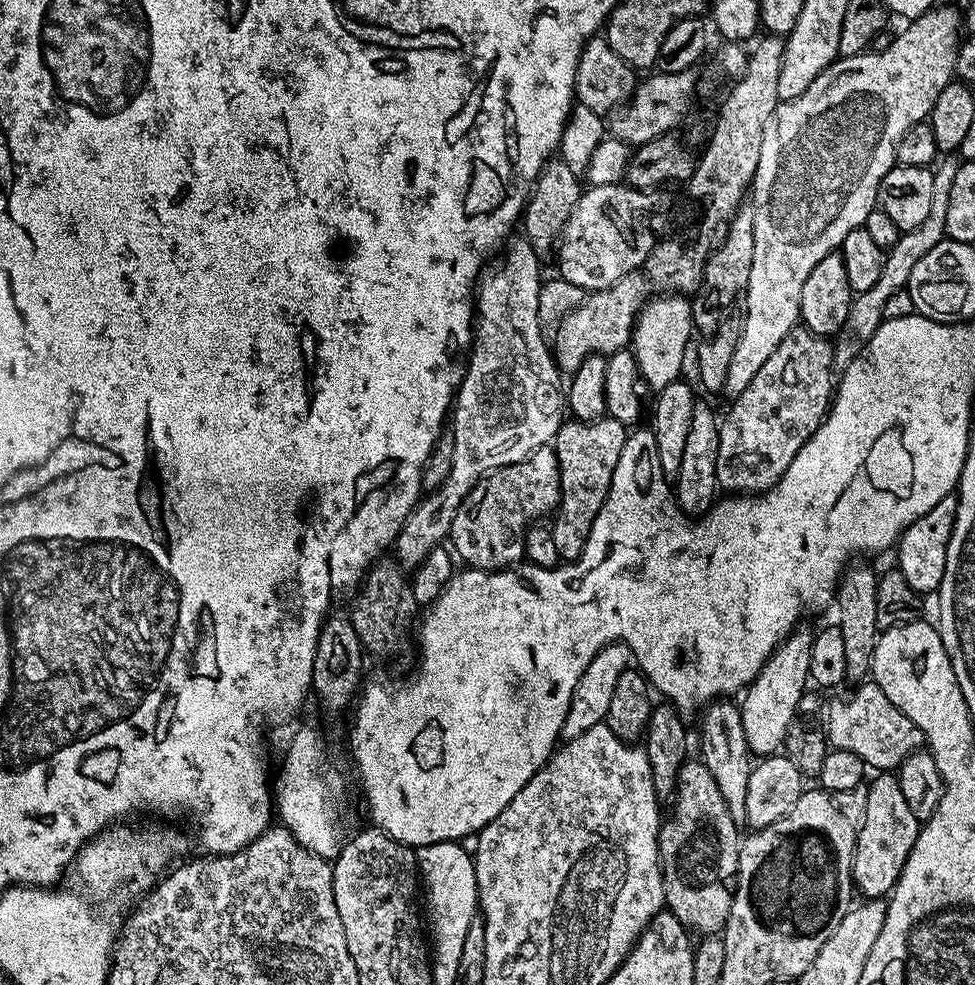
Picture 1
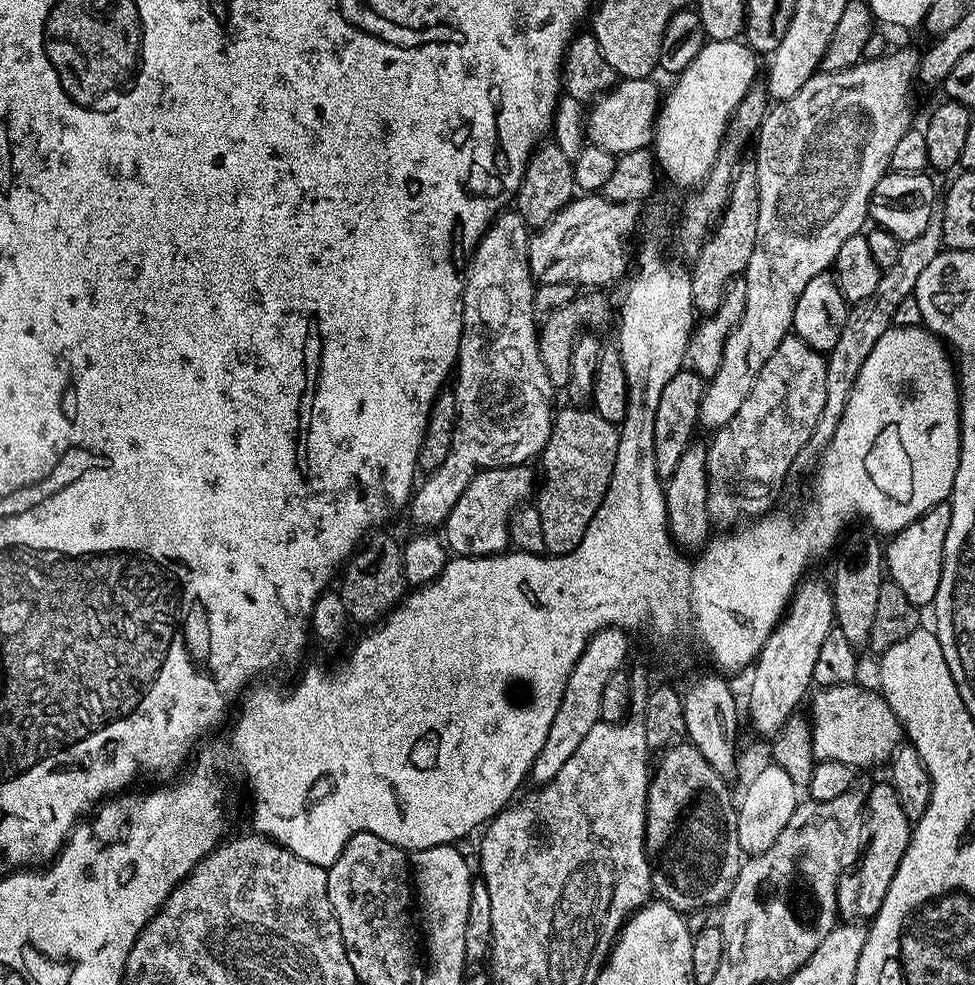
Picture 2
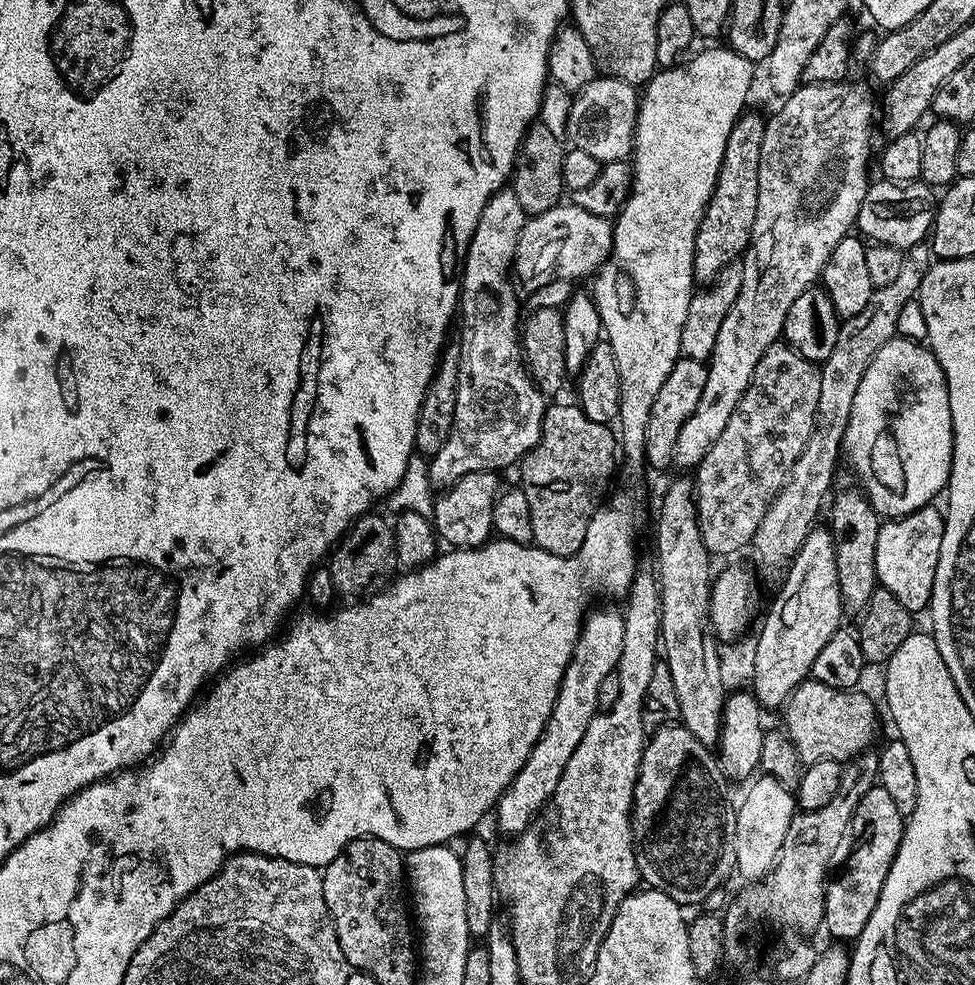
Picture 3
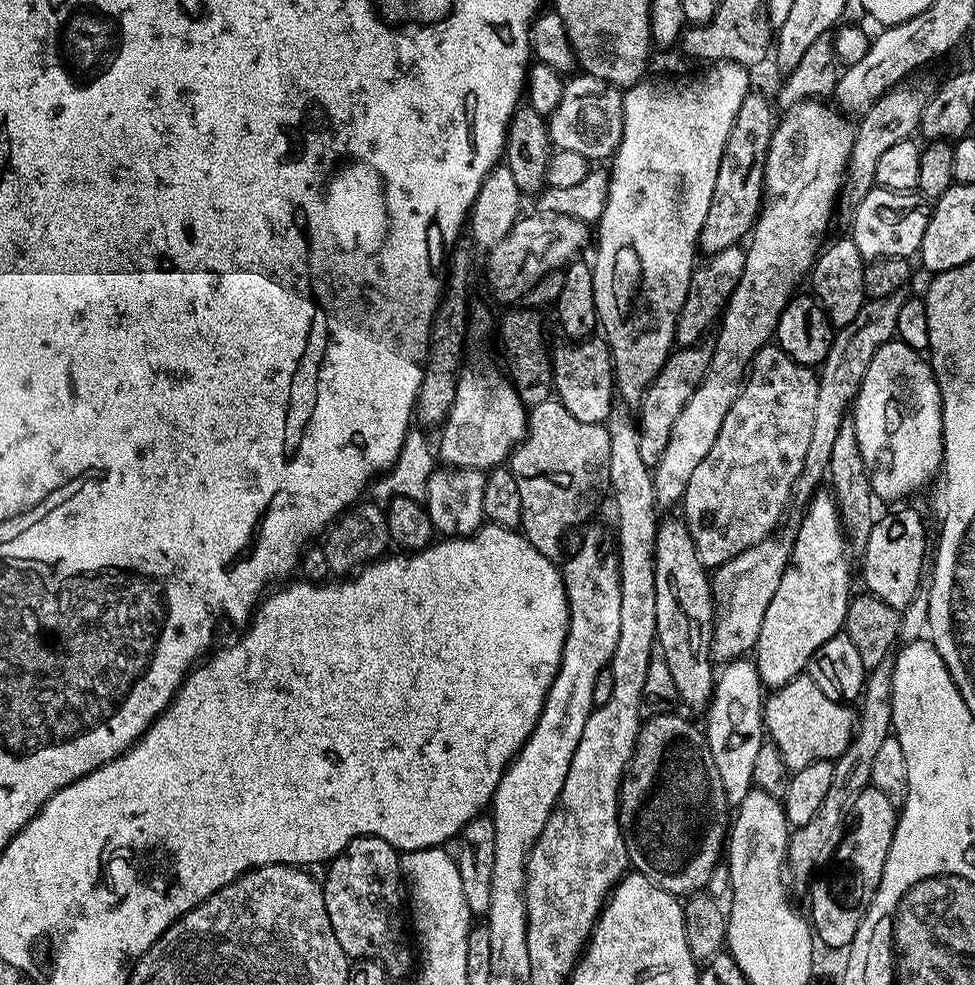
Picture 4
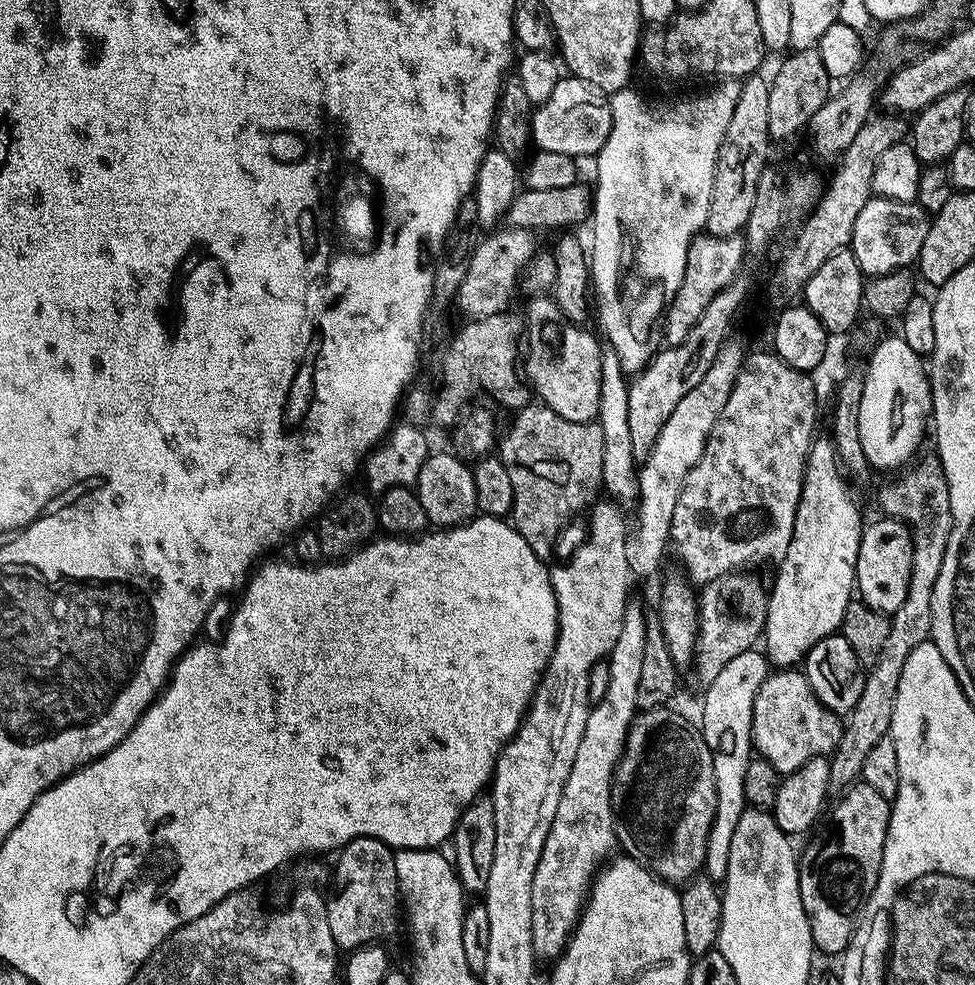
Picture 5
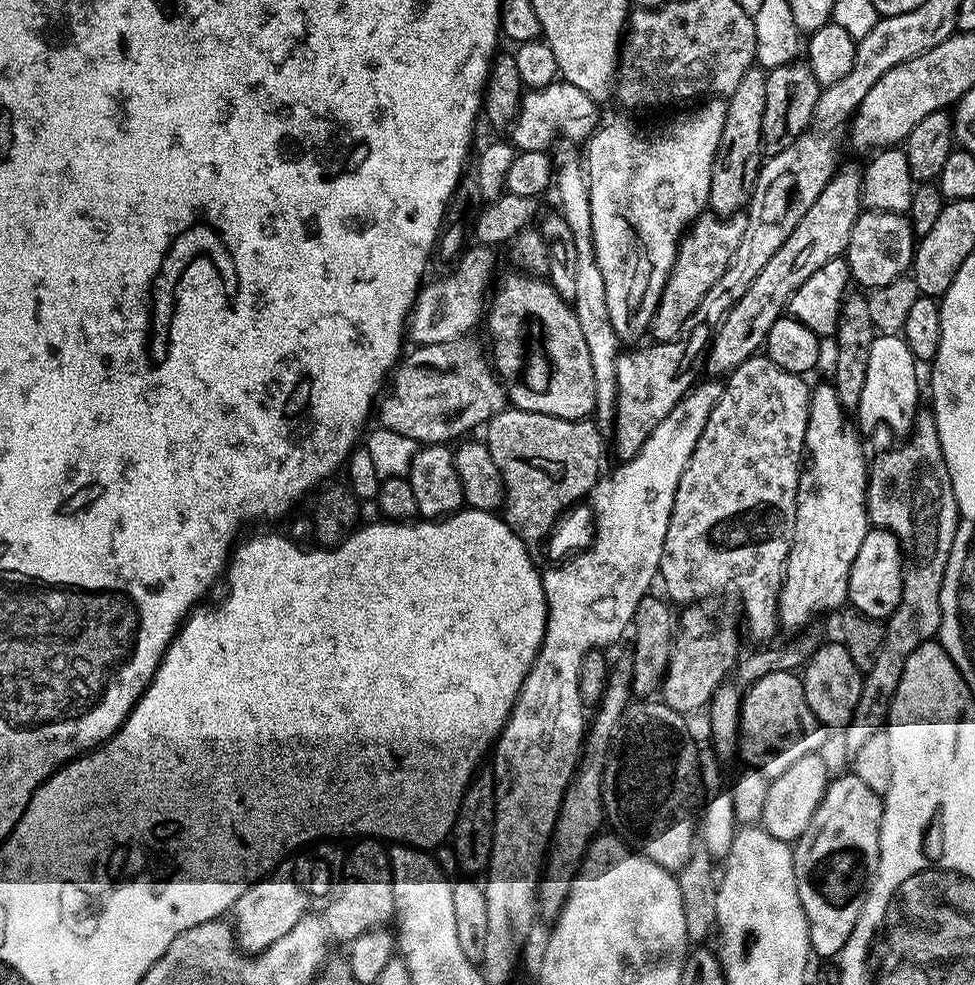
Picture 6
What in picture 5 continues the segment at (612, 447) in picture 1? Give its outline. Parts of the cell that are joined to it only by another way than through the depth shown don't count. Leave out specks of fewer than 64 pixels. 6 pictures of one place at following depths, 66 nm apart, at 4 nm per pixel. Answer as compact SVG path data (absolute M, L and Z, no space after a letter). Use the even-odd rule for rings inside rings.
M539 402L529 403L513 416L508 433L498 440L500 461L510 474L510 486L514 486L510 523L526 538L526 546L548 562L553 559L556 535L601 495L602 430L596 422L570 422Z

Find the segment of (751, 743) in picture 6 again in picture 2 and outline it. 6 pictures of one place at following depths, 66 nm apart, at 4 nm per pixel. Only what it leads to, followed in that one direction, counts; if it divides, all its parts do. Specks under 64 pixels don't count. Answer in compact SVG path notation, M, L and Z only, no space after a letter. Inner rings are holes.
M859 683L843 684L817 691L817 696L811 697L812 712L810 723L812 726L812 749L817 761L833 760L846 762L857 770L868 770L871 764L887 765L892 756L905 739L904 728L894 710L875 687L859 688Z

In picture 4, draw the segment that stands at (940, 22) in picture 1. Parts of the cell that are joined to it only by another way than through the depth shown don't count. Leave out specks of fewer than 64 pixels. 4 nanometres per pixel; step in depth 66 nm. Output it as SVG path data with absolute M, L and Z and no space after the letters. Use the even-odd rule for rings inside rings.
M819 98L804 100L794 105L777 119L776 129L772 131L764 163L762 207L746 244L746 270L742 270L738 286L733 290L728 303L724 305L724 311L718 321L720 333L712 344L712 357L704 380L698 386L698 390L694 390L690 402L682 406L682 414L678 414L674 430L670 430L670 442L666 442L666 451L662 453L662 458L656 463L652 474L656 503L661 509L670 507L675 500L676 503L683 501L684 491L690 482L690 474L694 474L694 470L702 463L702 458L710 454L710 446L714 446L714 438L718 438L718 430L722 430L722 421L726 419L730 406L734 406L734 398L738 398L740 385L746 379L754 354L763 344L773 339L782 310L799 289L796 287L799 286L800 279L803 276L805 279L811 273L812 266L821 251L820 235L827 230L836 204L838 208L838 201L841 199L844 181L848 174L850 150L856 138L853 121L831 103L828 103L829 105L826 103L828 102Z

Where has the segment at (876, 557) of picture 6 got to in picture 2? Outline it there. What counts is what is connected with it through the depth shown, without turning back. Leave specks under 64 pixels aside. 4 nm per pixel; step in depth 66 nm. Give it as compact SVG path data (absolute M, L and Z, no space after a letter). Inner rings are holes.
M951 503L936 504L929 512L922 514L914 522L910 522L910 526L906 526L900 532L895 533L889 539L892 541L886 544L886 547L883 549L886 572L890 577L891 583L896 584L898 590L902 590L902 594L906 594L906 598L910 598L910 602L917 606L925 606L924 604L931 605L938 594L938 582L942 578L946 530L950 530L951 513Z

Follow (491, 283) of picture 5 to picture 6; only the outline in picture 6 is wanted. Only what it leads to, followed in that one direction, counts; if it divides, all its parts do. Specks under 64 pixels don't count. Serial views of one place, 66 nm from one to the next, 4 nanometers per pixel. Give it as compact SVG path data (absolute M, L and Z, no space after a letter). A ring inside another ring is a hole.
M488 246L469 247L460 259L455 261L451 269L453 272L449 276L444 276L433 284L425 283L421 287L416 293L416 302L412 305L406 325L407 339L413 345L454 342L471 333L471 328L479 320L481 323L486 312L486 297L490 292L488 283L491 282L492 271L496 268L496 256L492 252L495 251Z

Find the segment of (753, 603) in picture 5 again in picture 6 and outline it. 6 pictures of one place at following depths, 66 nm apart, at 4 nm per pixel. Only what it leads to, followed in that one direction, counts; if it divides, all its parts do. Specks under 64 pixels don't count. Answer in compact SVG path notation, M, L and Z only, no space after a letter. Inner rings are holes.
M688 606L679 613L678 627L674 632L672 653L662 685L662 700L675 712L687 714L707 709L712 696L721 683L727 680L742 656L740 640L728 624L708 620L703 607Z

